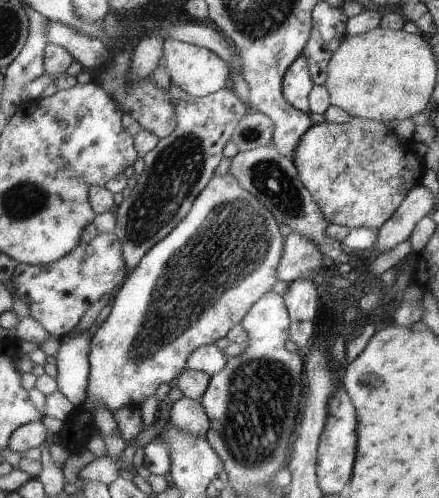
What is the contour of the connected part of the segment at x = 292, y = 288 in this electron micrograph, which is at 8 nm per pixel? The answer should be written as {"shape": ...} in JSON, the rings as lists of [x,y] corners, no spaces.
{"shape":[[[296,278],[294,282],[287,283],[283,297],[291,322],[313,321],[320,308],[318,285],[313,282],[313,278]]]}

